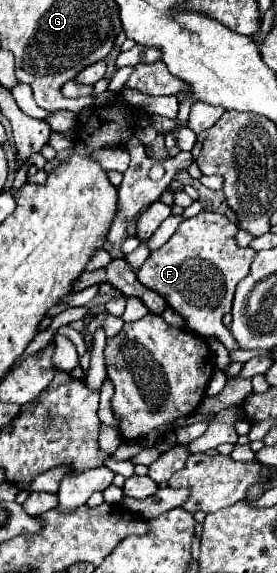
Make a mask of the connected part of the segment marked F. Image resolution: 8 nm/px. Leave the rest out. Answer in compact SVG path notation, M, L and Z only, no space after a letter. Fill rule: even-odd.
M202 211L196 217L182 221L176 233L168 239L168 243L162 245L158 251L152 251L146 263L142 265L142 269L138 271L138 281L144 287L162 295L168 307L172 307L176 313L180 313L186 319L188 331L200 337L214 335L224 343L228 351L232 351L232 335L230 335L230 329L224 327L222 317L232 311L232 299L234 299L236 285L240 279L248 275L250 263L254 261L254 255L256 255L254 249L242 249L236 245L236 233L238 233L236 223L232 223L226 215Z

